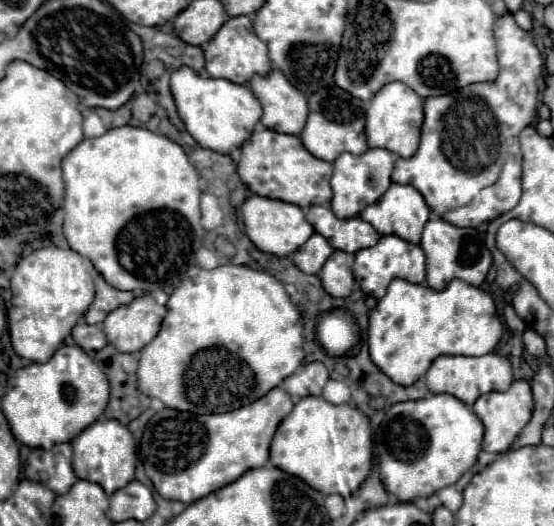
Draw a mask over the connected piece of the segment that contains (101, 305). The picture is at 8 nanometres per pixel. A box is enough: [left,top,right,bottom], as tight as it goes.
[84,276,134,324]

